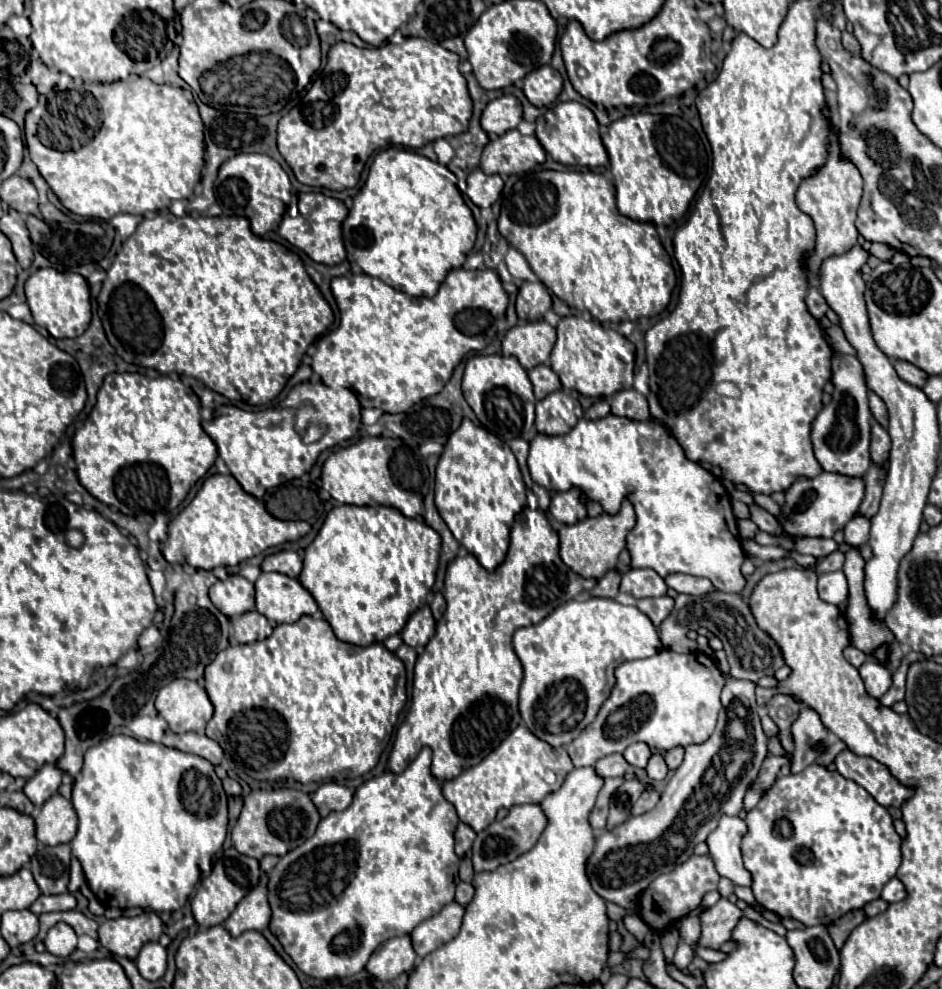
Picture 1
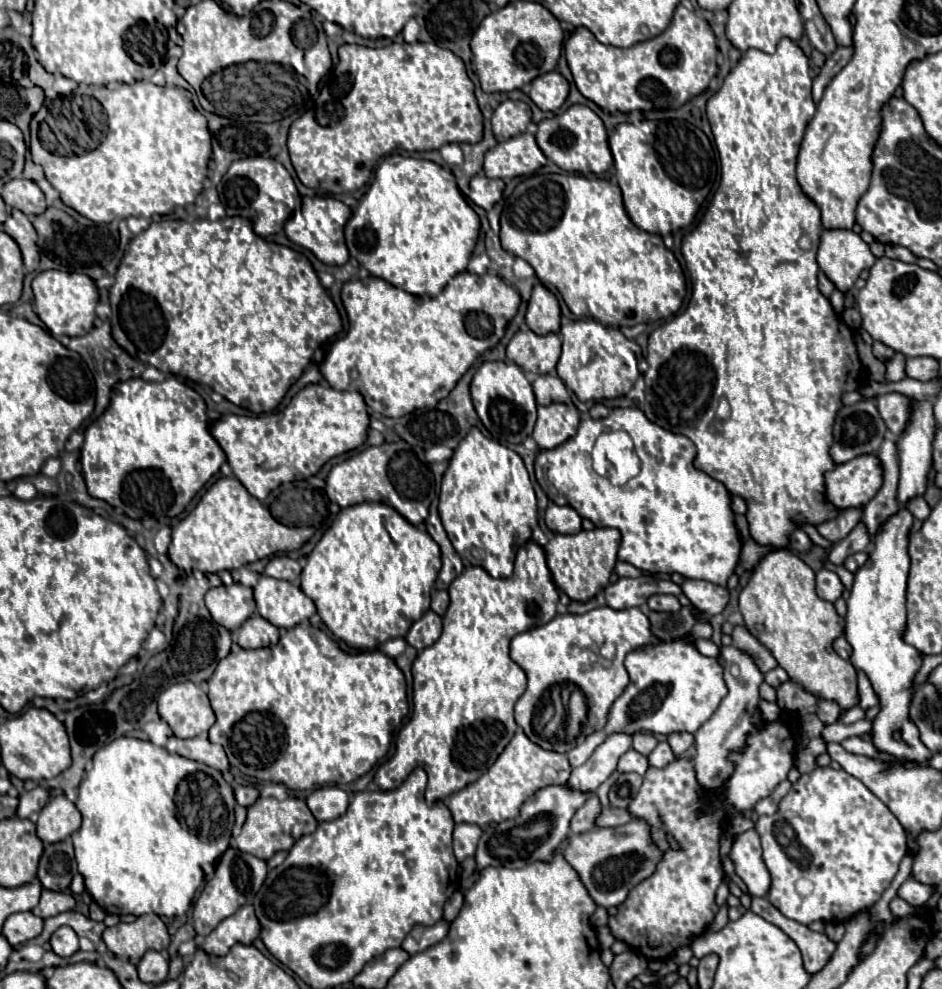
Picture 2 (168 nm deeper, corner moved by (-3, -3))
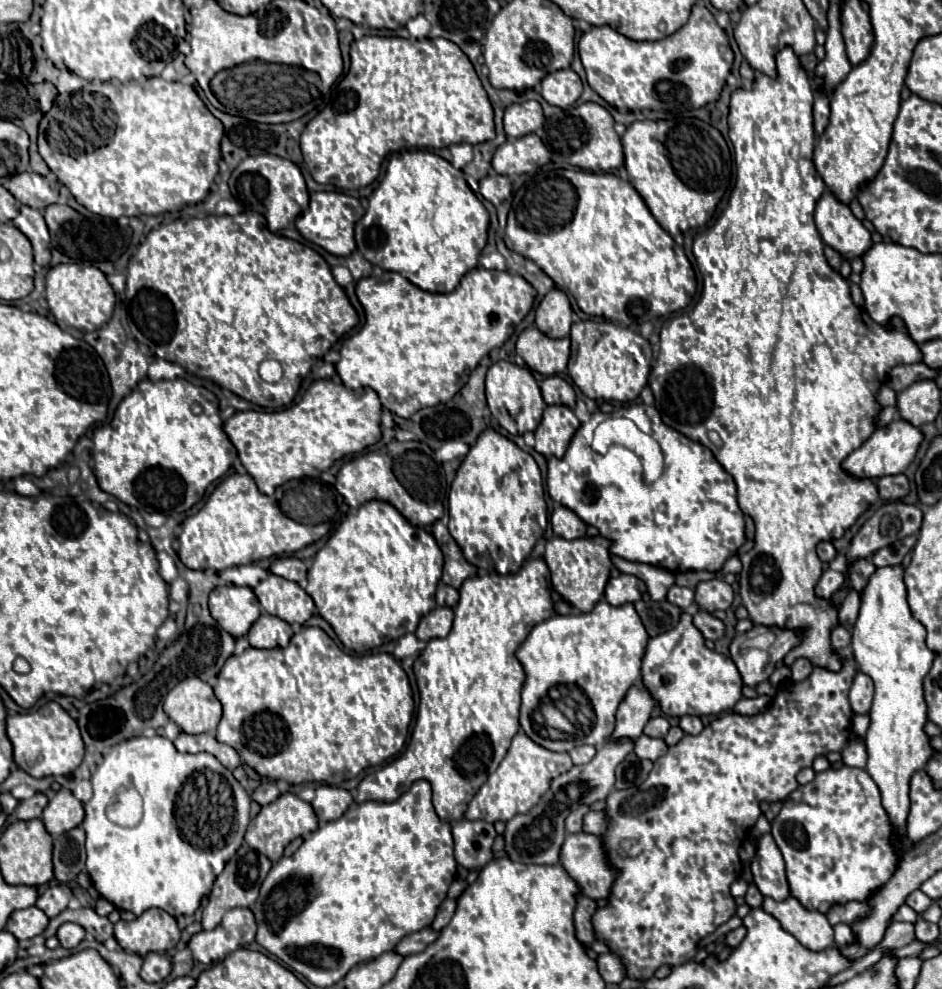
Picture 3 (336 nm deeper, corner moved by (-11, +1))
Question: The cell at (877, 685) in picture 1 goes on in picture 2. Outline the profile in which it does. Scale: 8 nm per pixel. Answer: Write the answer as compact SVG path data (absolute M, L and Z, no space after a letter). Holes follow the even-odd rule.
M857 671L857 691L859 691L859 707L869 709L869 707L877 705L877 695L875 695L867 675L863 675L863 671Z

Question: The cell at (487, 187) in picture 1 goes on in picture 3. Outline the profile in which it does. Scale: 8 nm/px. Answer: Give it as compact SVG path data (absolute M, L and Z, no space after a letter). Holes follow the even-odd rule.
M491 168L488 175L479 181L479 193L494 206L498 206L503 199L512 196L511 181L506 176L498 175Z

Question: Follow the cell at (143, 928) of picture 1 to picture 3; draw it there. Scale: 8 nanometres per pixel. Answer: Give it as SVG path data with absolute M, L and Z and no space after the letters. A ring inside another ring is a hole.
M149 909L139 915L135 921L117 921L115 939L117 943L131 953L147 955L149 951L165 953L179 943L181 931L177 921L163 909Z

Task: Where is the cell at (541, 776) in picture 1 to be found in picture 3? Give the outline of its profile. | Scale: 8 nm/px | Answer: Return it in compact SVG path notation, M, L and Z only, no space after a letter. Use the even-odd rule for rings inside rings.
M519 731L513 737L511 747L505 759L501 761L501 765L497 767L497 771L489 775L489 779L481 785L481 789L471 799L465 811L465 817L495 823L495 821L509 821L517 813L527 813L549 789L551 779L559 773L569 771L571 767L573 767L573 761L567 753L547 751L545 747L539 747L535 741L531 741L523 731ZM549 763L555 763L555 769L549 769Z

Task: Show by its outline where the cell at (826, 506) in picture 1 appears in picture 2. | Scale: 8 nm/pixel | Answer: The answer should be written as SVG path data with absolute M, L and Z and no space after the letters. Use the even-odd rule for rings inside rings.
M875 453L859 455L825 473L827 499L839 507L859 507L873 499L883 485L883 467Z

